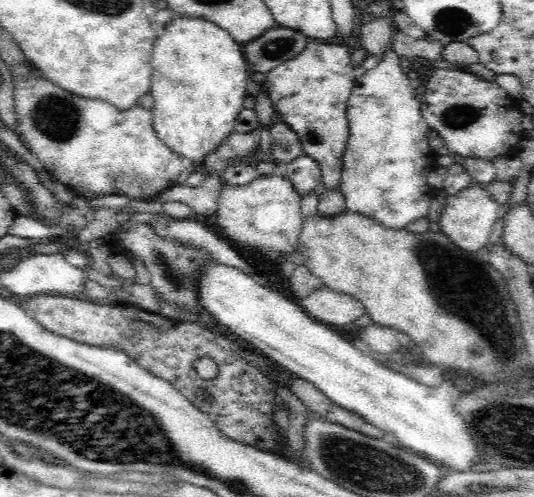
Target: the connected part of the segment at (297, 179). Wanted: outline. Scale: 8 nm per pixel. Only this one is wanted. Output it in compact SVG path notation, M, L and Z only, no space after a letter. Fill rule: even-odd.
M305 153L291 163L259 162L256 170L260 175L286 177L301 196L315 191L315 187L322 181L320 165Z

